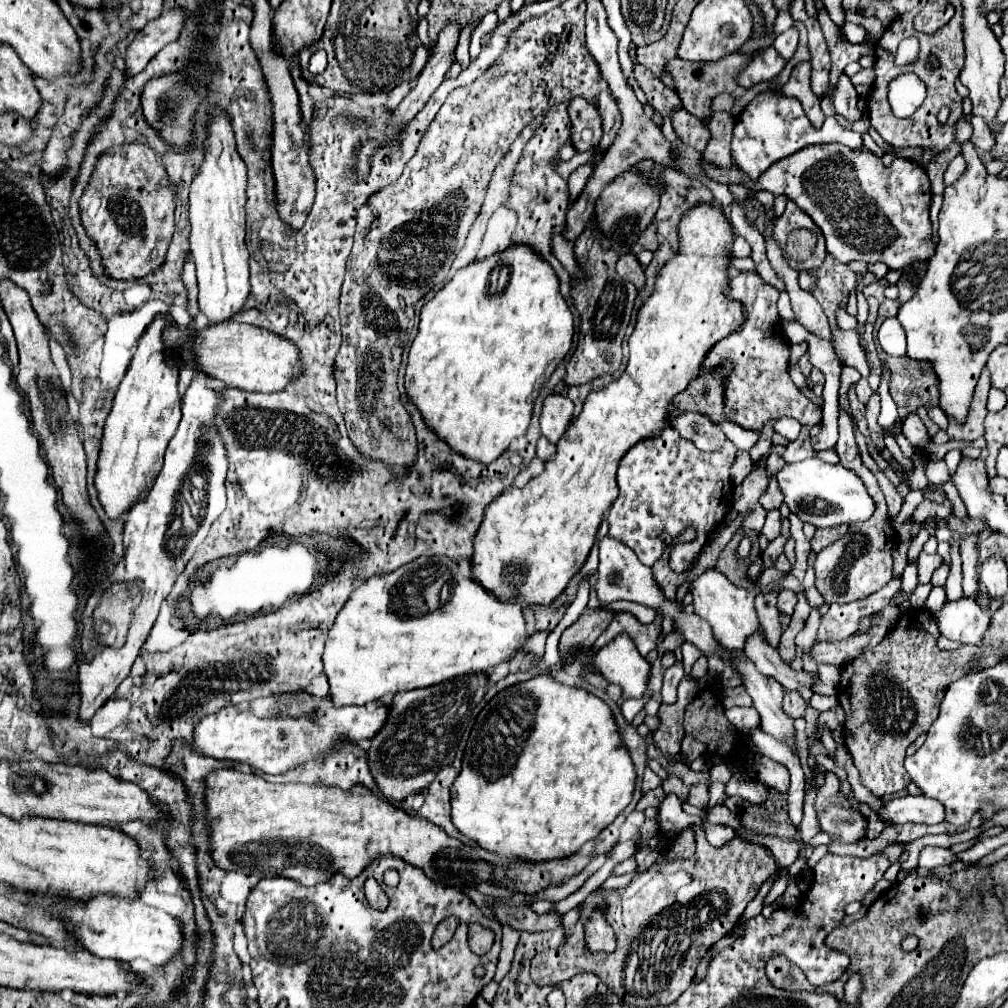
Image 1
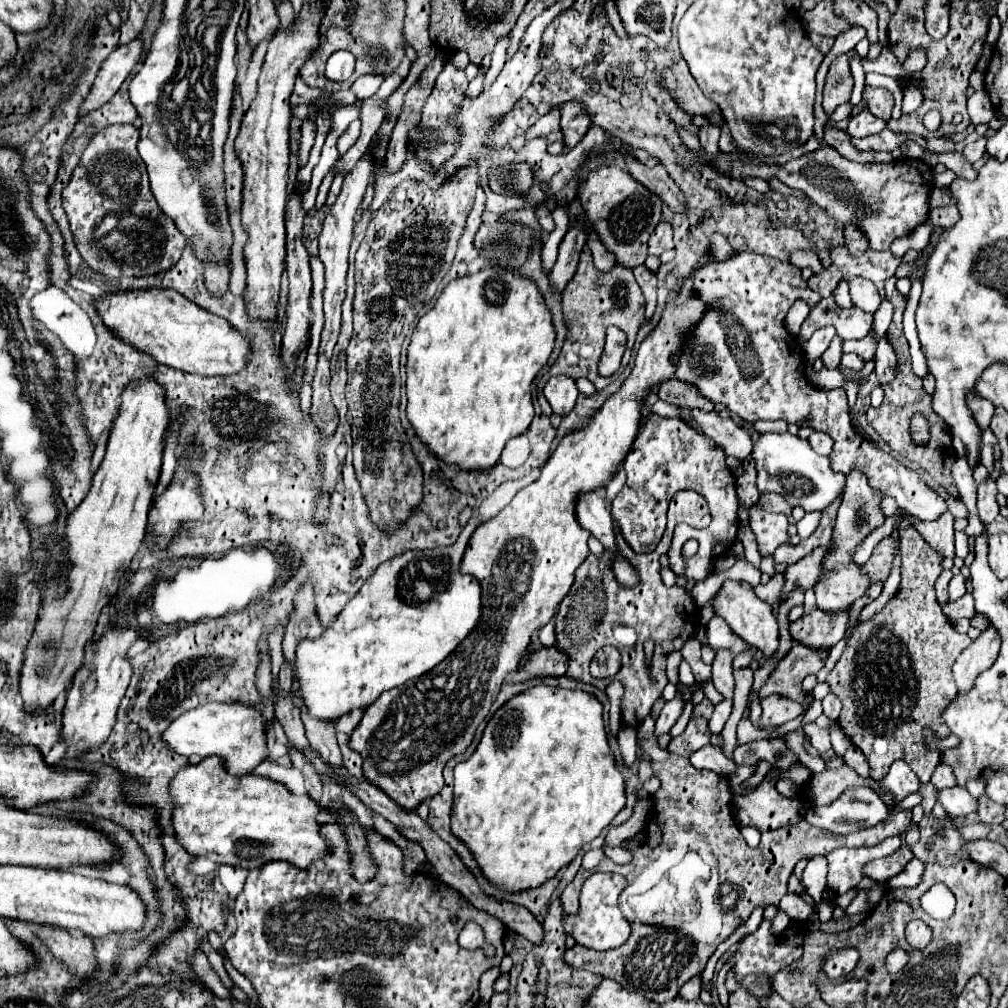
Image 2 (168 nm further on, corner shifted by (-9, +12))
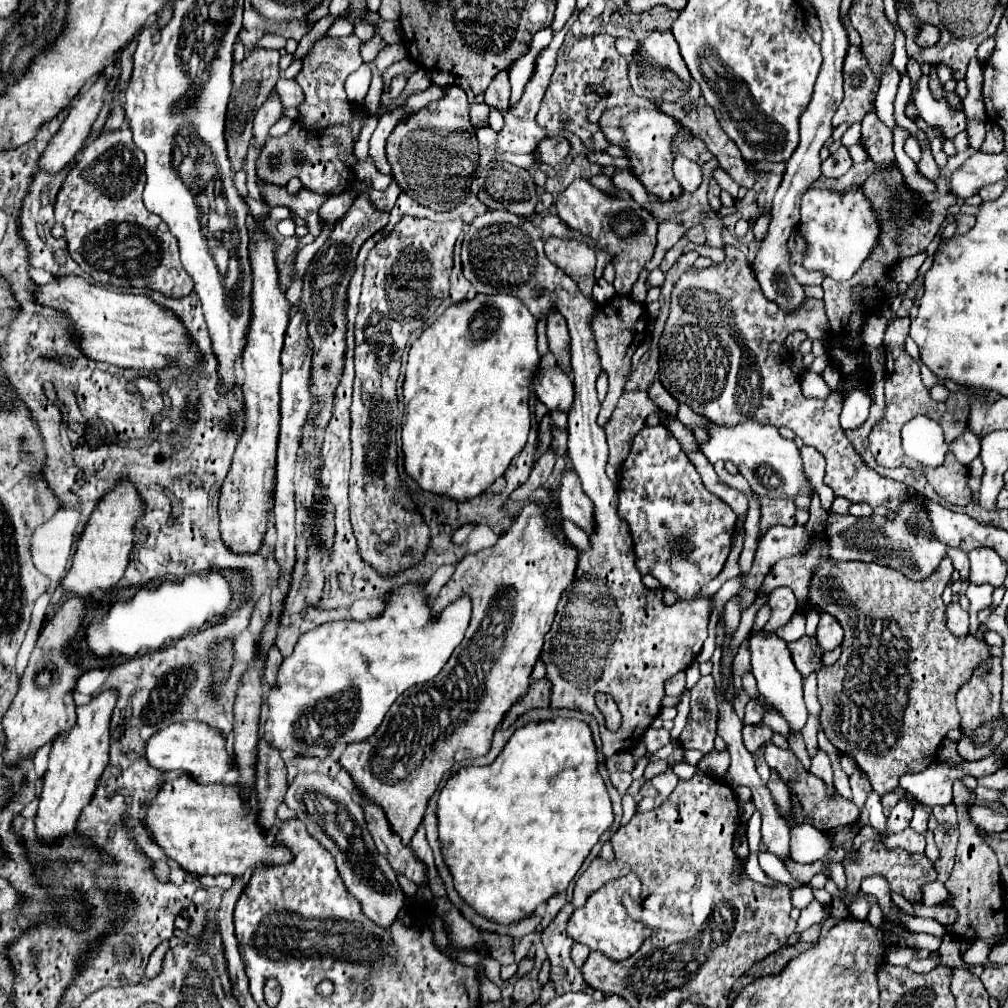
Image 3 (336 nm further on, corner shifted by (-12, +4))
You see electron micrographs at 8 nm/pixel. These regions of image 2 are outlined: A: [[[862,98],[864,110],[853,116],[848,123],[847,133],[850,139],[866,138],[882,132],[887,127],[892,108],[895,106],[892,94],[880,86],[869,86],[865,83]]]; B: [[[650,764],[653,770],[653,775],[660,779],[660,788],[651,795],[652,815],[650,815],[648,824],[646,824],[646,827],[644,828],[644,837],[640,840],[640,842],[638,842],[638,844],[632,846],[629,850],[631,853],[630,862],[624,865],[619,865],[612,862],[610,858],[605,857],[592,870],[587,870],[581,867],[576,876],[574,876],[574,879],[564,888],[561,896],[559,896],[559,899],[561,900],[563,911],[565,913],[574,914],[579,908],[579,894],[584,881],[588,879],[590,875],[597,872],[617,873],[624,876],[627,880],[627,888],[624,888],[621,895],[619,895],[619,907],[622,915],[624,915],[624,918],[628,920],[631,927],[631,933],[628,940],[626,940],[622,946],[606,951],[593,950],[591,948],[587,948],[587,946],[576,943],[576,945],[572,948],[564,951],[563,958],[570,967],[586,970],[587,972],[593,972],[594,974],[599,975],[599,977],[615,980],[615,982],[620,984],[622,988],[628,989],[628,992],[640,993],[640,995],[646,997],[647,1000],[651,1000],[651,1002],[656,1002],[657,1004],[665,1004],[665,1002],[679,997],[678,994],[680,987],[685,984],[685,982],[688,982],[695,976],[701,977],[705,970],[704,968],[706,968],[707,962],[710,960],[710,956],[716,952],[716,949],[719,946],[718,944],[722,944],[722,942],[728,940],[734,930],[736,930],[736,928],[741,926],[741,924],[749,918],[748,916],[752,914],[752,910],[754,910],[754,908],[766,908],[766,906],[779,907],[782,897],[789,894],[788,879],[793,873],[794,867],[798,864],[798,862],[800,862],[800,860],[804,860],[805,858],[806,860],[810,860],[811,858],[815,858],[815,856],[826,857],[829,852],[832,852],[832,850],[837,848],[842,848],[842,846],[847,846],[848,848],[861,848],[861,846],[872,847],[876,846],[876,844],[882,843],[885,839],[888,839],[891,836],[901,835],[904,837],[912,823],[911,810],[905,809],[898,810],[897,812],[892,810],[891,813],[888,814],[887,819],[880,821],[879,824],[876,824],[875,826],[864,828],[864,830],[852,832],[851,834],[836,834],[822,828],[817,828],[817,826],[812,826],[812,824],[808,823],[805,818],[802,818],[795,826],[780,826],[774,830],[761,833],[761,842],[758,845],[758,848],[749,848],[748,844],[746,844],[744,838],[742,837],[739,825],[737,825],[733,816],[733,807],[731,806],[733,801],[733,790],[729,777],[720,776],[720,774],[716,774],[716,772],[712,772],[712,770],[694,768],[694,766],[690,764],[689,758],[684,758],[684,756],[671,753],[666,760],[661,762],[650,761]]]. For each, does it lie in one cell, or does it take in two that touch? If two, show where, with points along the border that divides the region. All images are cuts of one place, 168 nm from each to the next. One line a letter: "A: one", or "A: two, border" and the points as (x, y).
A: two, border (864, 109), (867, 109), (886, 122)
B: one

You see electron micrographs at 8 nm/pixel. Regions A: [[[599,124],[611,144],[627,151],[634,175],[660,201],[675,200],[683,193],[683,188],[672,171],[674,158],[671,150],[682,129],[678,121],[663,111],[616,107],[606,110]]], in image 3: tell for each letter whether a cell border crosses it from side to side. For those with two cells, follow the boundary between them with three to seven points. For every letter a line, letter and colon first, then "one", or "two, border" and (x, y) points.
A: one

